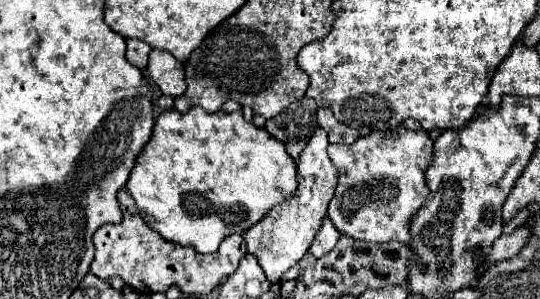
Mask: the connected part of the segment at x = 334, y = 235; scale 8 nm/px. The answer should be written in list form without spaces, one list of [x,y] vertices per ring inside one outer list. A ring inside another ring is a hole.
[[[325,218],[321,230],[317,232],[317,238],[313,240],[313,244],[311,244],[311,248],[309,248],[309,252],[311,252],[315,258],[325,256],[329,250],[333,250],[333,246],[335,246],[337,240],[339,240],[339,236],[341,236],[341,234],[339,234],[339,230],[333,226],[333,222],[331,222],[329,218]]]

